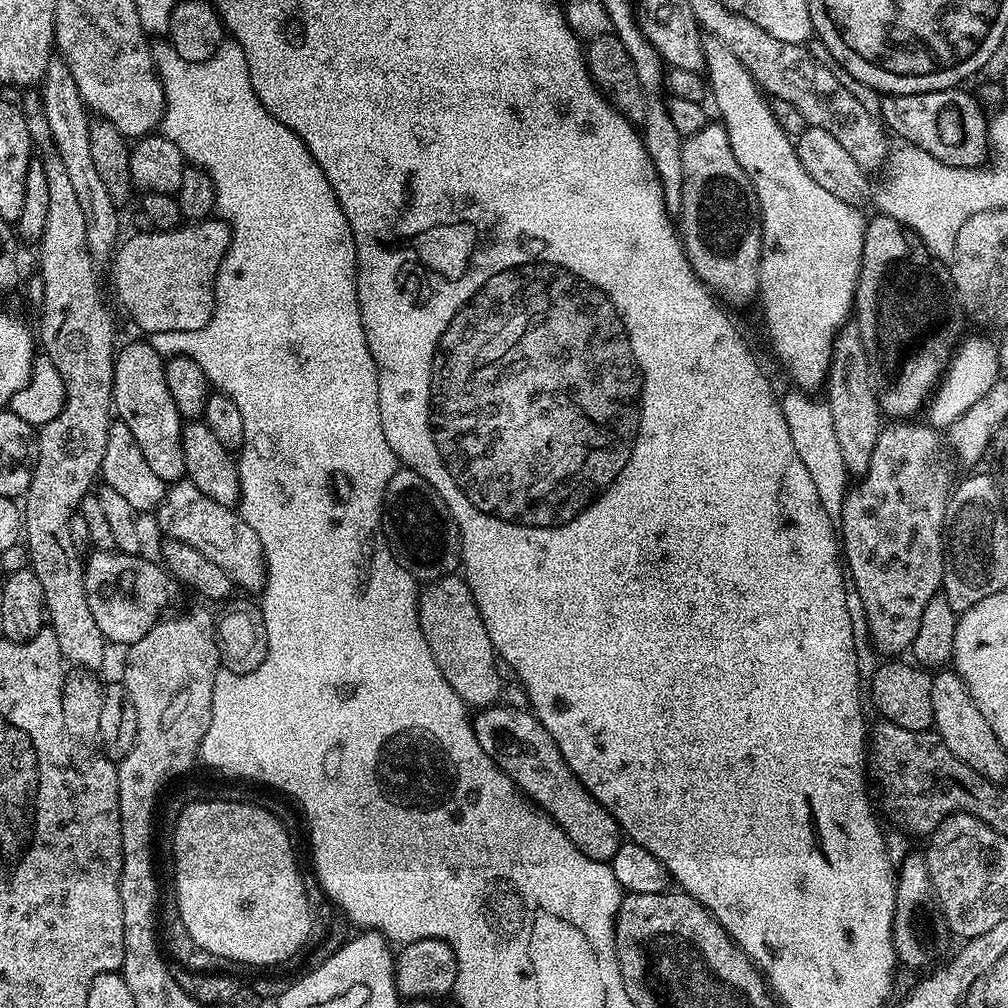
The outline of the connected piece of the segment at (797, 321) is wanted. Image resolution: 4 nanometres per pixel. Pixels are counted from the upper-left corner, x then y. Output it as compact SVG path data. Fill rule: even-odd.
M711 41L708 45L705 45L704 59L706 61L706 80L710 85L710 96L716 99L716 108L720 111L721 116L719 116L719 119L722 121L724 129L727 130L730 138L730 150L734 150L734 158L738 158L738 166L742 166L742 170L748 172L760 203L762 258L760 259L758 304L764 307L764 324L768 327L768 336L772 339L773 350L780 355L780 360L784 363L785 370L792 375L792 380L796 383L793 385L800 390L813 390L812 388L818 387L819 384L821 387L827 381L828 367L832 361L832 344L836 340L837 334L840 333L841 328L849 323L850 317L854 312L854 293L858 282L858 274L860 273L860 263L862 262L862 242L864 241L866 216L863 216L865 213L861 209L834 198L834 194L830 194L830 190L822 190L822 186L818 186L818 182L814 182L814 178L810 178L810 174L806 174L806 170L802 170L802 162L798 162L798 154L796 153L793 137L787 136L782 130L782 126L778 124L778 118L774 118L769 97L762 94L762 89L757 84L756 79L746 70L746 66L742 66L742 62L738 62L738 58L734 58L734 54L730 54L730 50L726 50L726 46L722 46L721 43L716 41Z

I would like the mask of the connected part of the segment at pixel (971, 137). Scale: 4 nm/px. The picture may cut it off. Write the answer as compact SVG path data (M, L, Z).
M957 86L937 92L919 92L905 96L885 95L878 116L885 129L905 145L926 150L938 162L955 168L978 168L989 159L989 117L984 116L981 101Z

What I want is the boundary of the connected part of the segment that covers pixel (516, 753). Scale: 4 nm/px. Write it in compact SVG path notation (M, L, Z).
M497 702L475 713L472 729L482 750L490 754L492 761L540 811L555 820L582 854L595 860L611 861L622 843L619 822L588 793L582 782L578 782L570 766L566 766L554 738L550 738L537 716L531 711L507 708L504 702Z

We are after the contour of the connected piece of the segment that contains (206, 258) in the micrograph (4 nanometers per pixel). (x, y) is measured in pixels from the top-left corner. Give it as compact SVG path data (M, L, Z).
M209 218L185 223L169 232L136 232L126 240L117 247L110 260L112 284L116 287L116 296L125 314L144 334L202 330L202 326L210 322L216 305L216 275L222 258L232 245L231 228L219 218Z

